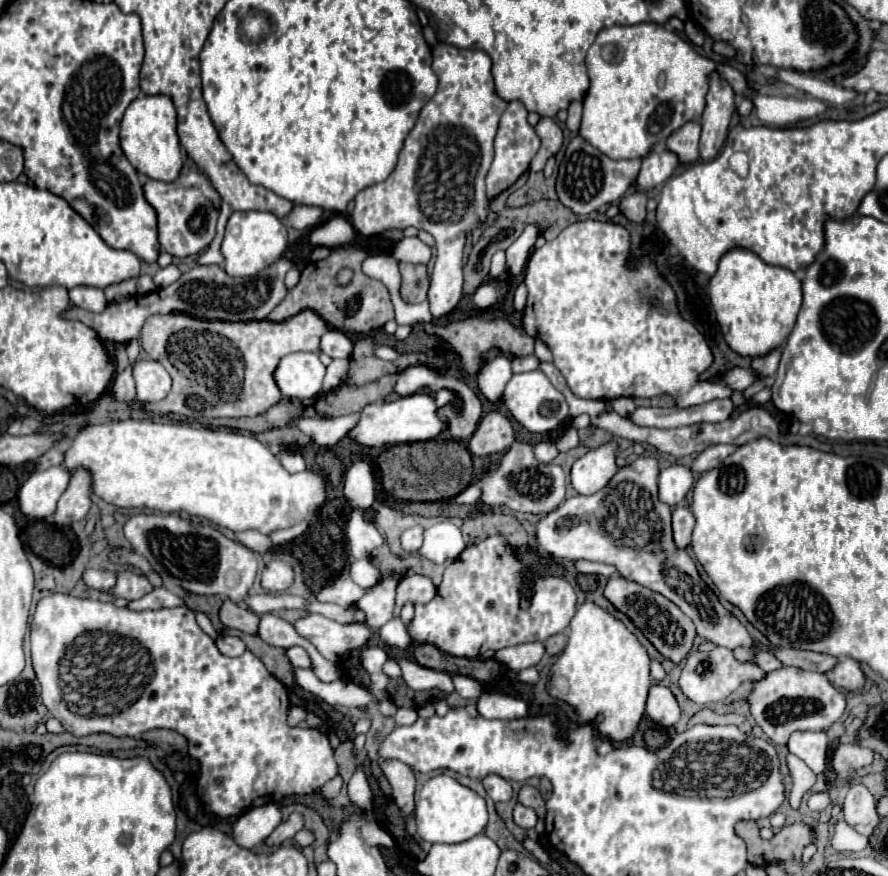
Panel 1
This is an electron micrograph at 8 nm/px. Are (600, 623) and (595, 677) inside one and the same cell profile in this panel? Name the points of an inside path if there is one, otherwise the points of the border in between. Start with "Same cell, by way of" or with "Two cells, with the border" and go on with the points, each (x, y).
Same cell, by way of (594, 650)

